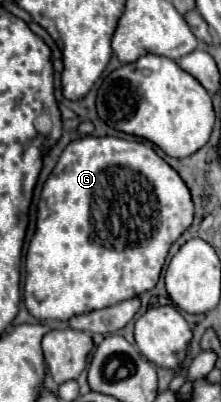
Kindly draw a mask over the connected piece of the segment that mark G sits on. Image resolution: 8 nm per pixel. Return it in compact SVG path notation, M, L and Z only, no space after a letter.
M84 136L66 146L62 152L56 168L52 170L50 178L44 184L42 198L38 204L38 224L36 224L36 234L30 242L28 254L26 254L26 280L24 280L24 304L28 312L38 318L38 320L68 320L76 314L86 314L92 310L100 310L104 306L114 306L116 302L124 302L130 298L136 298L148 290L152 290L160 278L160 270L164 266L164 260L168 256L170 244L192 224L192 214L194 214L194 204L190 200L190 192L182 178L172 170L150 146L136 142L136 140L124 140L124 138L114 138L114 136Z

